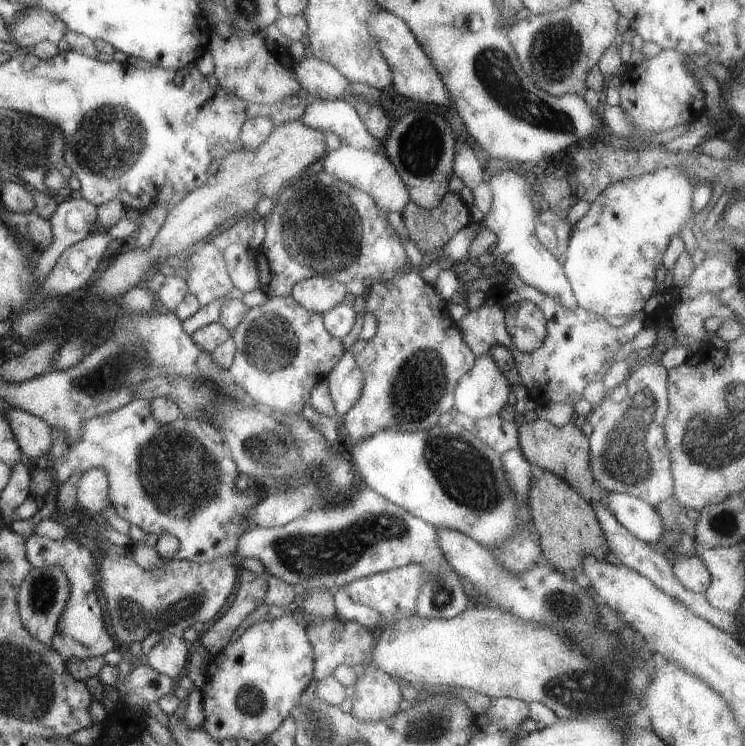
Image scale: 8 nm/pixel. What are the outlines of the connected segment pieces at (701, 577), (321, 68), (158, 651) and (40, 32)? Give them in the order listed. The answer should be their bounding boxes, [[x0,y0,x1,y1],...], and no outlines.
[[672,556,710,593],[292,56,349,100],[145,635,191,680],[5,8,67,51]]

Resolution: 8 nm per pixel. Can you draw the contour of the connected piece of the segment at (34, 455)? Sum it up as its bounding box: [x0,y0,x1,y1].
[1,405,51,463]

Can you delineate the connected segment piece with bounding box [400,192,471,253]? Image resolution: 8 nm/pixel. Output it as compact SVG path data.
M447 192L432 210L421 209L409 202L400 213L409 238L420 253L433 253L433 250L438 250L471 221L469 208L455 192Z

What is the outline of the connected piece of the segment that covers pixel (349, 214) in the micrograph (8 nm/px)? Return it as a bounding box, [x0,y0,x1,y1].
[254,170,410,298]

